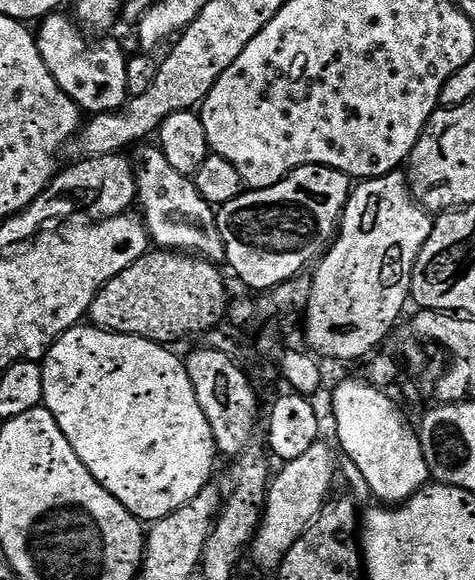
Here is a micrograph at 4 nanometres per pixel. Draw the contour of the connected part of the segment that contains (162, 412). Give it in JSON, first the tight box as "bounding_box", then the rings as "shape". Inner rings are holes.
{"bounding_box":[42,324,218,524],"shape":[[[81,324],[73,326],[72,329],[65,332],[49,348],[48,355],[42,360],[44,367],[42,372],[43,405],[47,406],[49,412],[58,420],[58,428],[62,428],[66,440],[70,440],[70,444],[74,448],[74,452],[78,452],[78,460],[82,460],[82,464],[86,464],[86,468],[92,473],[94,480],[98,480],[98,484],[102,484],[102,488],[106,488],[106,492],[110,492],[110,496],[118,499],[135,518],[139,518],[144,524],[151,524],[160,518],[170,516],[170,512],[174,512],[178,508],[182,508],[182,504],[194,500],[194,496],[198,496],[198,492],[202,492],[202,488],[213,481],[212,469],[216,466],[216,458],[218,459],[214,432],[210,428],[210,420],[206,420],[206,412],[202,412],[202,404],[198,404],[198,396],[194,392],[194,384],[188,375],[185,359],[179,358],[172,350],[175,349],[139,338],[139,336],[115,334],[109,330],[100,330],[91,324]]]}

